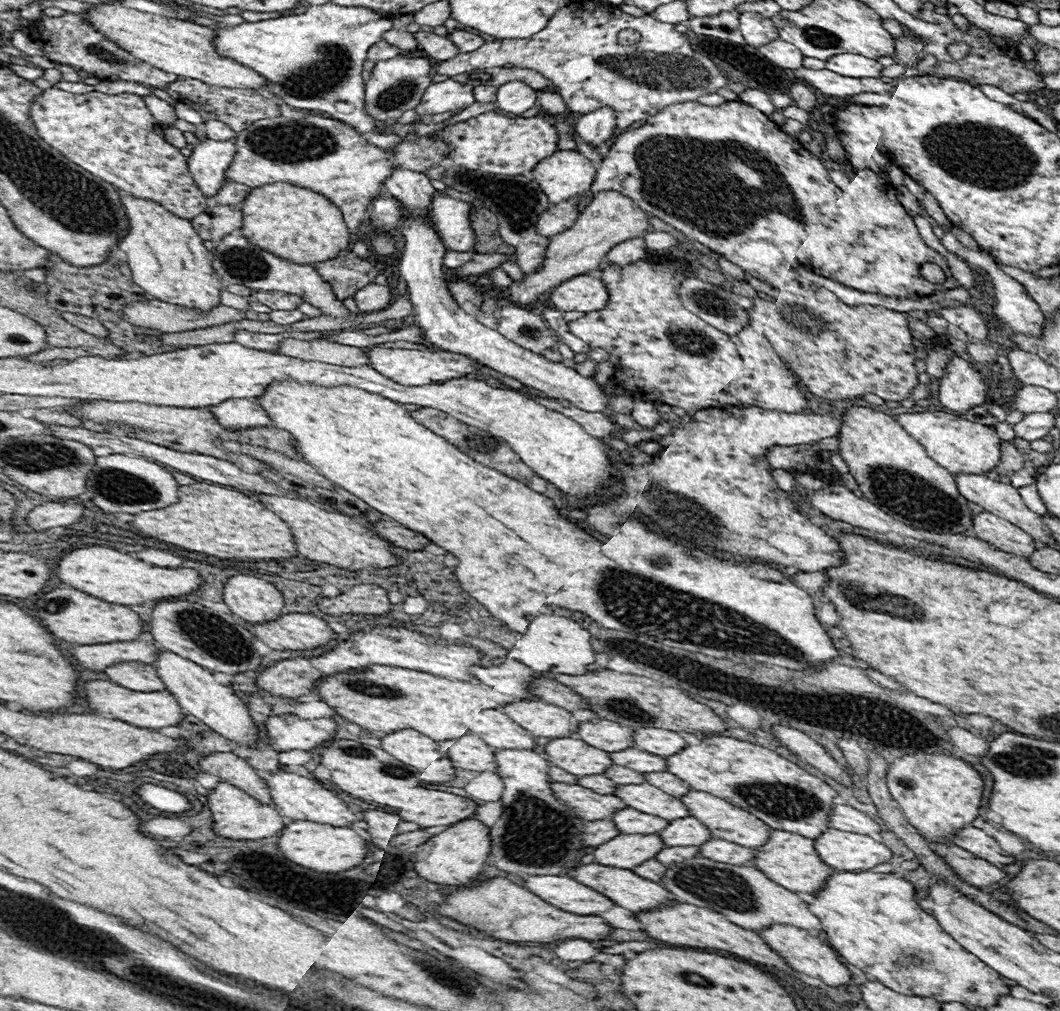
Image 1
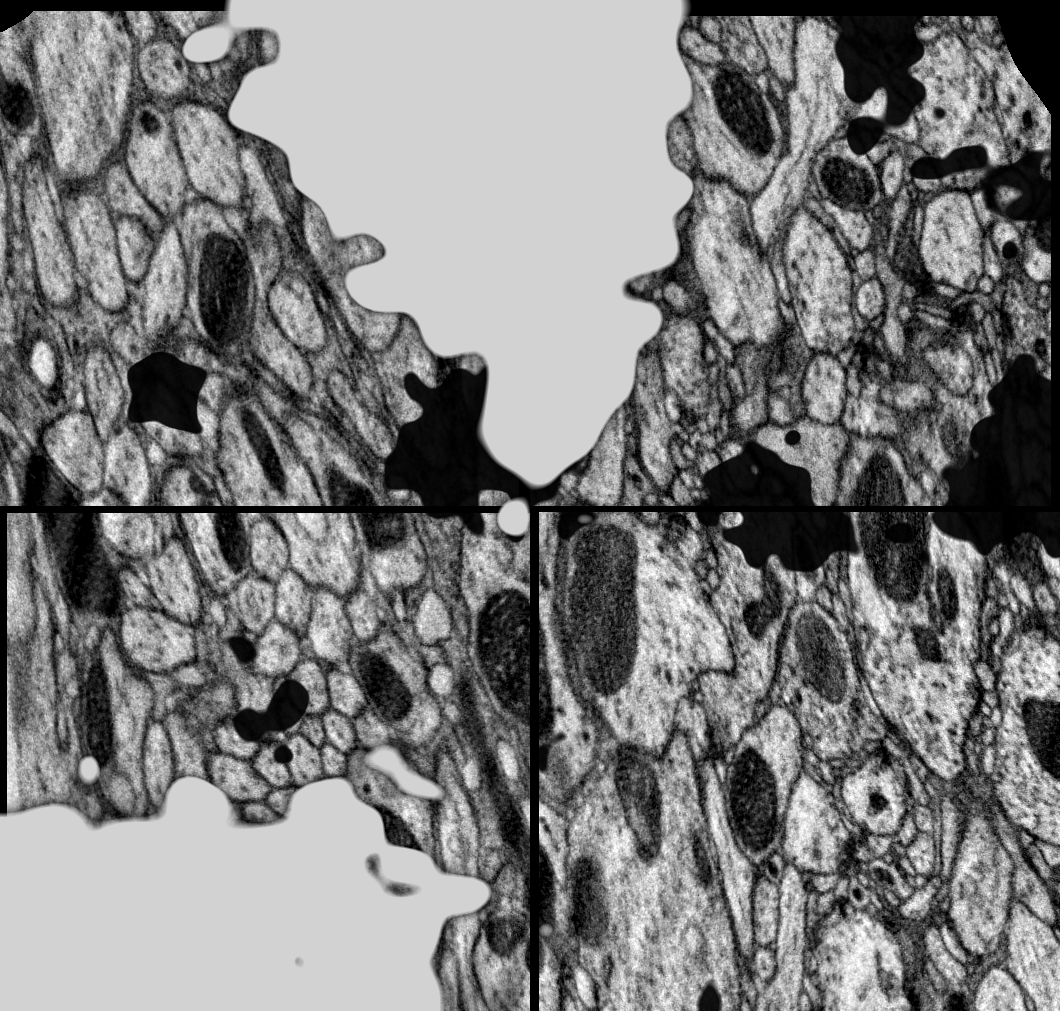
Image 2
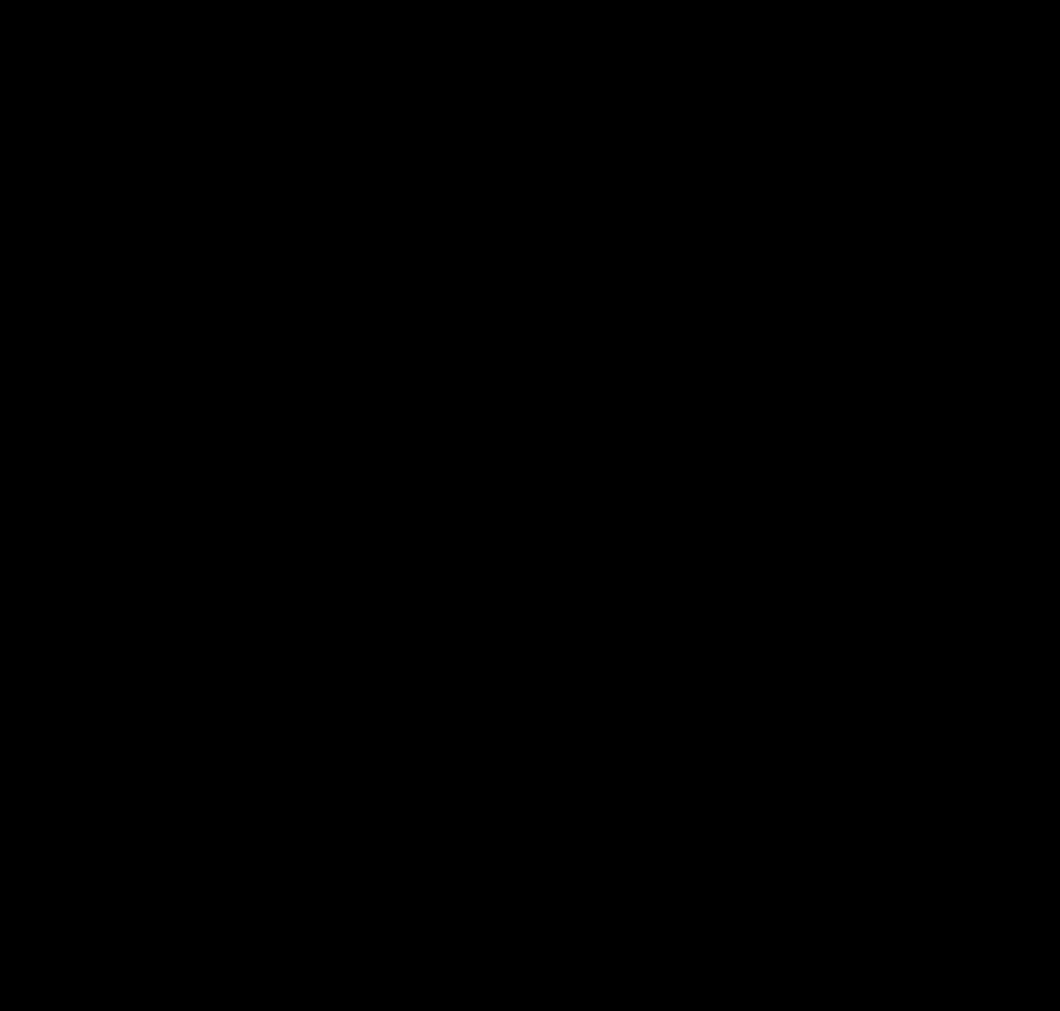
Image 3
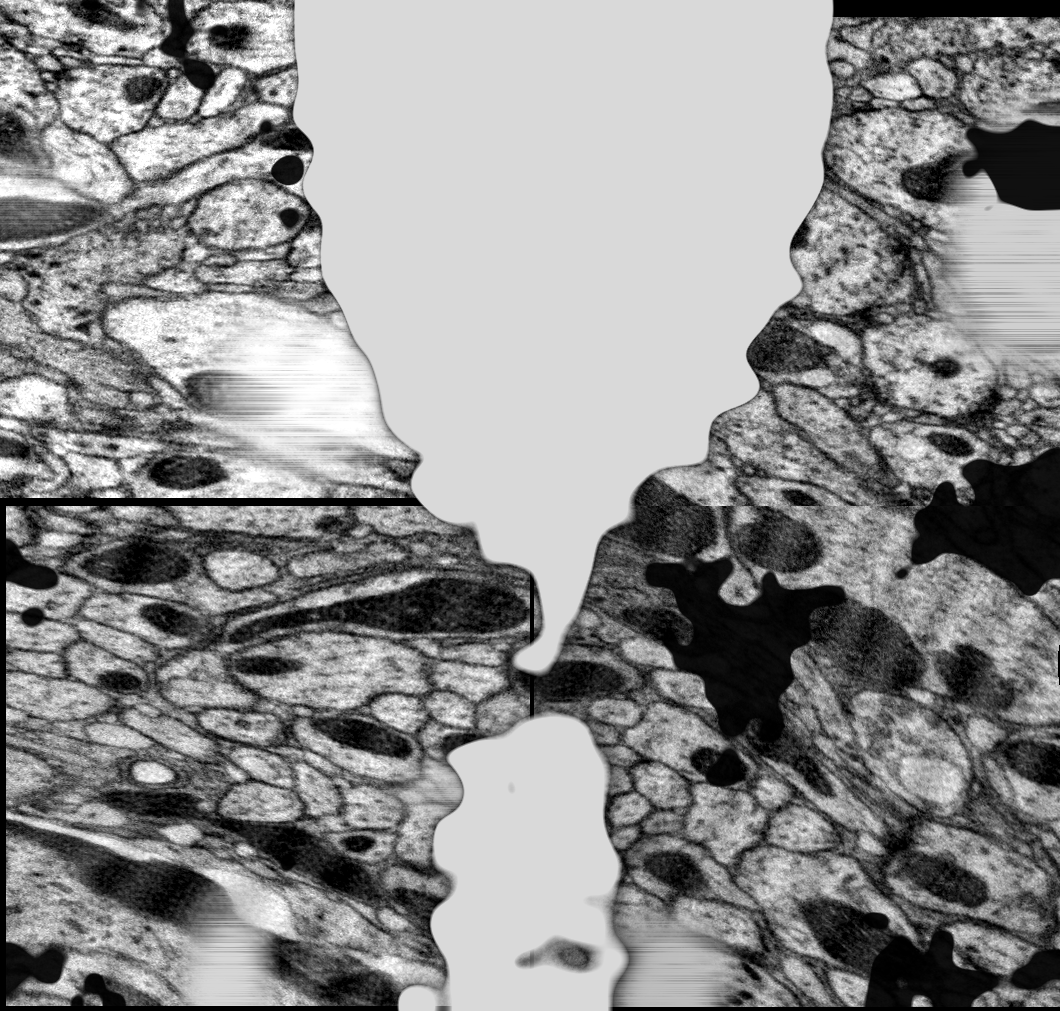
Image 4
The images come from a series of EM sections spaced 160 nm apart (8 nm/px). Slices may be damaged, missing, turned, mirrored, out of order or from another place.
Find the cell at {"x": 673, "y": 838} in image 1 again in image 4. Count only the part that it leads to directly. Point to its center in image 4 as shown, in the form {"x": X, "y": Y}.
{"x": 626, "y": 810}

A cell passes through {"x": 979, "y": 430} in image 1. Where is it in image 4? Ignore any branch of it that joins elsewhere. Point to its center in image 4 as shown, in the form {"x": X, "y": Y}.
{"x": 939, "y": 457}

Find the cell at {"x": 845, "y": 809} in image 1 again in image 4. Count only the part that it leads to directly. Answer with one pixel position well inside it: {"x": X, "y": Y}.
{"x": 772, "y": 795}

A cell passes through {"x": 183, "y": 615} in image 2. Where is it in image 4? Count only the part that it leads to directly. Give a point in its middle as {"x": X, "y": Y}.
{"x": 368, "y": 807}

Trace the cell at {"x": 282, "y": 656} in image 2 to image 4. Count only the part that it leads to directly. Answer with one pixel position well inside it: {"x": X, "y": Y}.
{"x": 501, "y": 719}

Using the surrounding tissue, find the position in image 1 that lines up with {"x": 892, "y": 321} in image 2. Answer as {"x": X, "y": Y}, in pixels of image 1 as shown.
{"x": 548, "y": 88}

